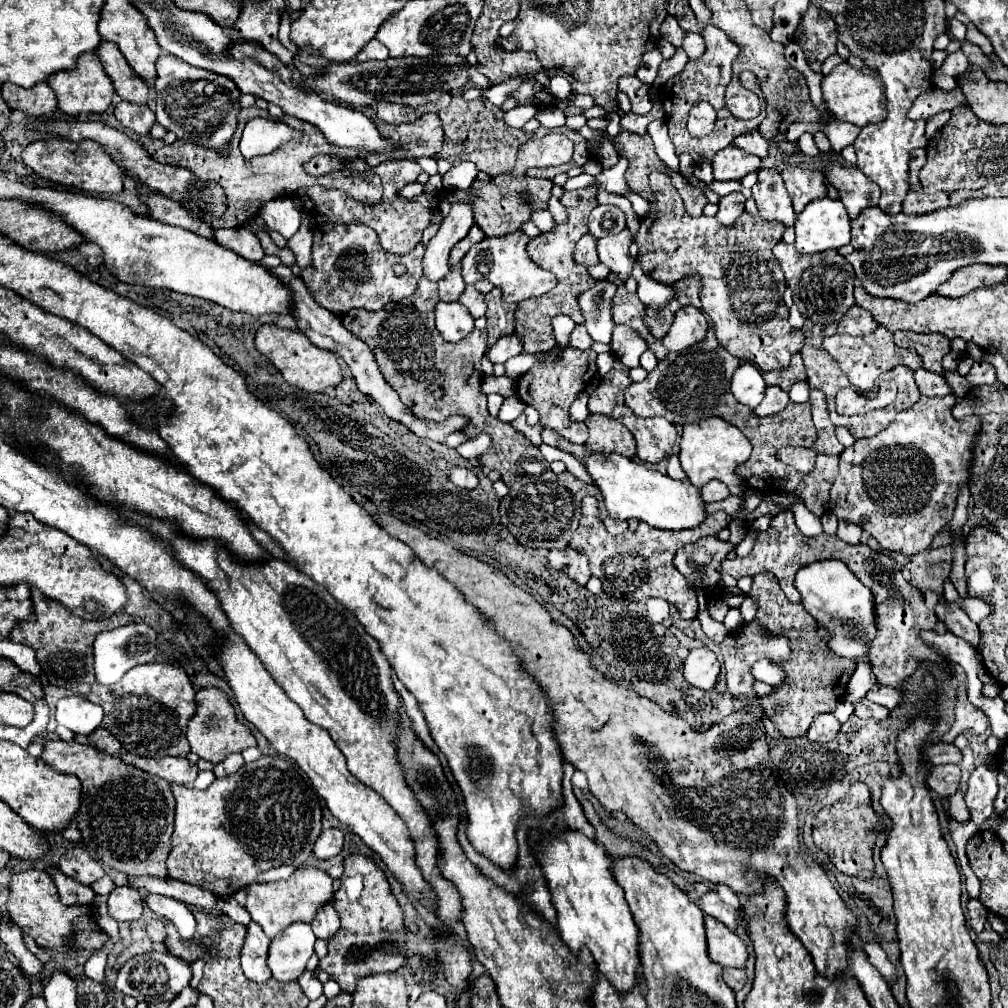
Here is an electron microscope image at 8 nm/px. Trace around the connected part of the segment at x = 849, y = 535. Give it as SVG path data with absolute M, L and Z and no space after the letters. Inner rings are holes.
M840 522L840 524L838 524L836 536L838 536L840 540L848 542L848 544L858 544L858 542L860 542L860 534L862 534L862 530L860 530L856 524L852 524L852 522Z

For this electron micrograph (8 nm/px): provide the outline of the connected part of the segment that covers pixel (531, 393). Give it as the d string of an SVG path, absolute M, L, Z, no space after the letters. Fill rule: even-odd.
M566 348L556 362L536 362L530 372L518 378L516 382L516 396L524 404L532 404L538 414L540 414L540 424L544 428L556 430L562 438L574 442L574 444L584 444L588 438L588 428L586 424L576 424L568 420L568 408L576 400L576 396L586 388L586 378L584 374L596 370L596 354L592 350L578 350L578 348Z

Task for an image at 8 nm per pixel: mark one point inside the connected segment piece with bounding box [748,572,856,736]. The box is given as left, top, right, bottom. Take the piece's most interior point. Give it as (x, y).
(816, 679)

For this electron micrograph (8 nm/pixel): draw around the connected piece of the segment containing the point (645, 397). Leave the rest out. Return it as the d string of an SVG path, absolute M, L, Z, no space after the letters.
M710 330L706 334L706 338L700 340L698 344L694 344L692 348L678 352L678 354L668 354L668 358L658 362L656 370L652 370L642 382L630 384L624 392L624 398L626 398L628 408L640 418L662 416L662 418L670 420L672 424L680 424L680 426L702 420L702 418L710 418L710 416L724 418L726 422L740 428L754 446L750 460L736 468L738 476L744 480L744 484L762 494L796 492L800 496L800 500L804 500L804 504L810 512L814 512L816 516L822 516L828 510L830 486L838 472L838 456L818 454L818 458L820 458L818 476L816 476L816 470L810 474L802 474L802 472L782 464L776 458L776 450L782 446L804 446L804 448L814 446L818 436L816 436L816 428L812 422L810 404L808 402L804 402L804 404L790 402L780 414L774 414L768 418L756 416L750 408L738 404L730 392L730 380L738 366L740 366L740 360L734 358L724 346L720 346L714 336L714 330Z

